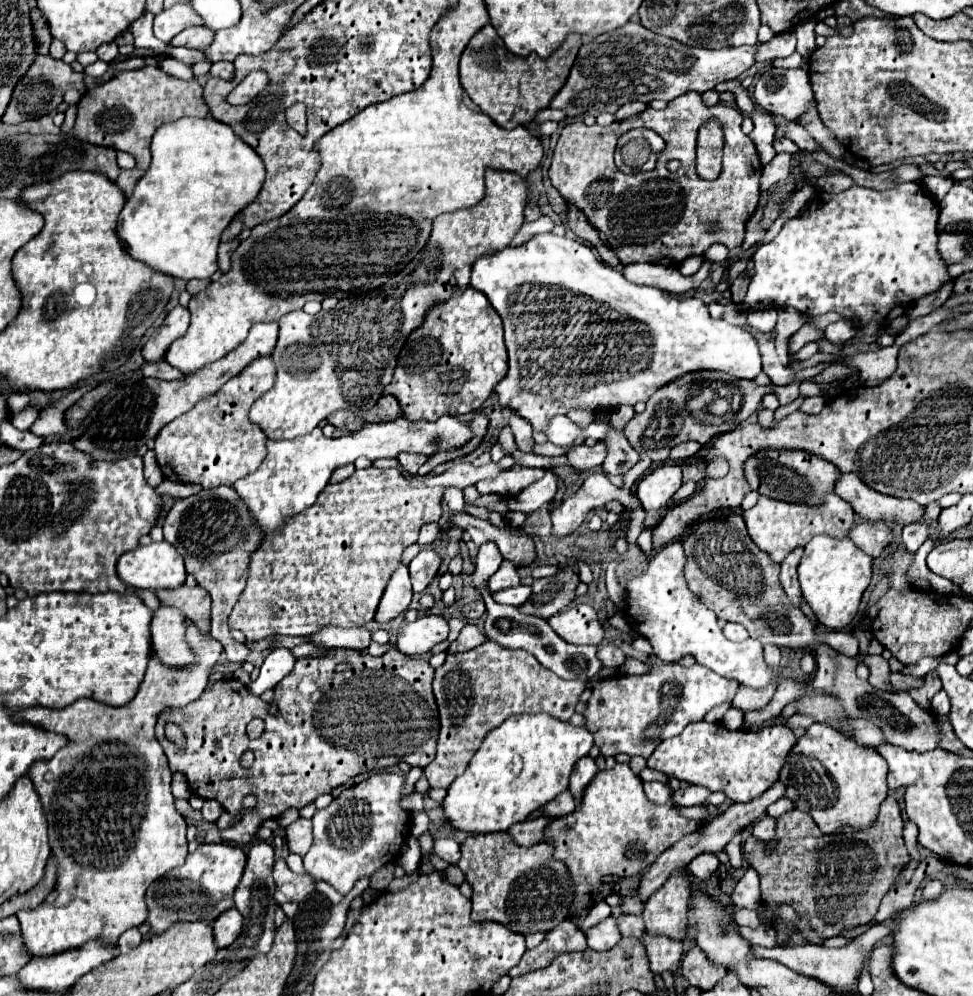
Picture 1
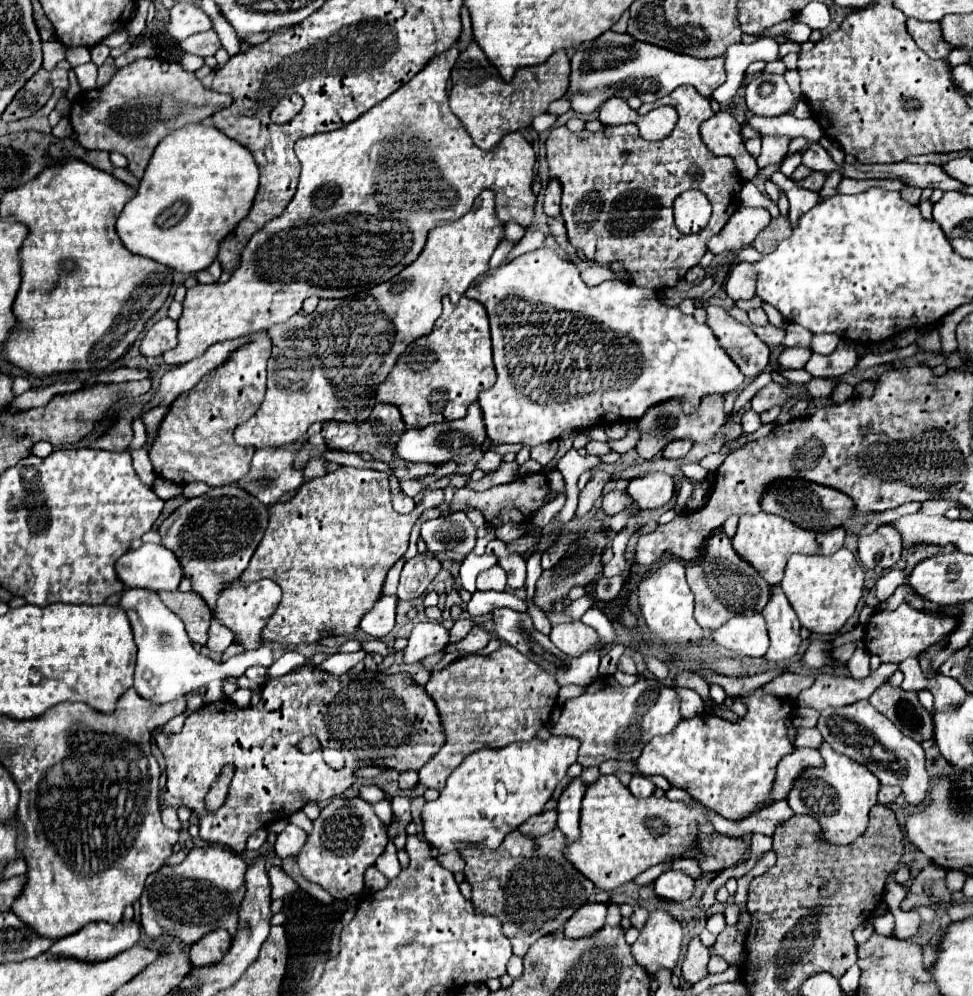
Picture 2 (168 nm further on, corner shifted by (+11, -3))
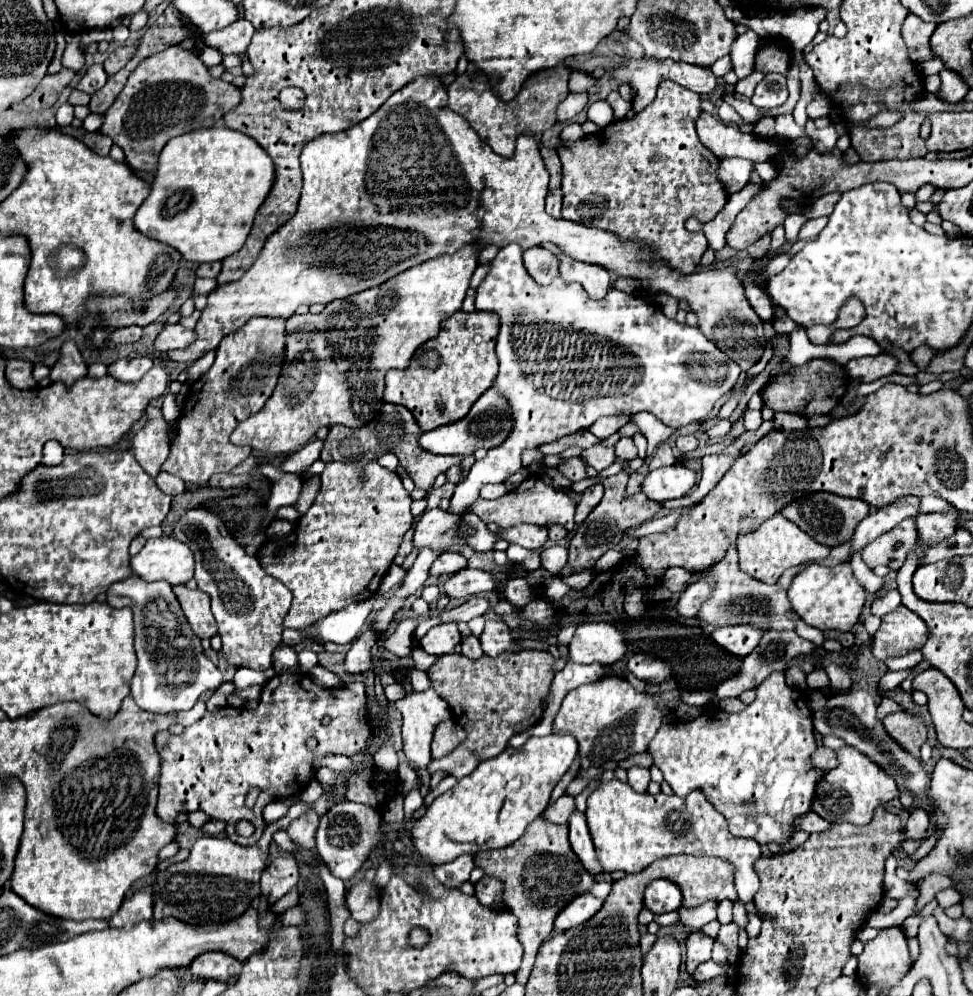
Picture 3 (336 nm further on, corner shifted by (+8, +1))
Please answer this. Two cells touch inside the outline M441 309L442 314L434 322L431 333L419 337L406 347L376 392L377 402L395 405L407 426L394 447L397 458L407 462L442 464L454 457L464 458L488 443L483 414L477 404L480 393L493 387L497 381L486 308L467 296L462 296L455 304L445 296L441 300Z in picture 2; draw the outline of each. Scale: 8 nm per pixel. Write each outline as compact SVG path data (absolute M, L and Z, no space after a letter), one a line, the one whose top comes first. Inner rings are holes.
M445 296L441 309L442 314L434 322L431 333L406 347L376 392L378 403L392 404L399 409L407 428L422 428L464 417L468 406L477 402L480 393L497 381L486 308L467 296L455 304Z
M477 402L468 406L464 417L455 421L445 421L442 423L431 423L422 428L407 428L400 438L394 452L397 458L407 462L423 462L428 464L442 464L454 459L454 457L464 458L472 451L479 450L482 444L488 443L483 414Z

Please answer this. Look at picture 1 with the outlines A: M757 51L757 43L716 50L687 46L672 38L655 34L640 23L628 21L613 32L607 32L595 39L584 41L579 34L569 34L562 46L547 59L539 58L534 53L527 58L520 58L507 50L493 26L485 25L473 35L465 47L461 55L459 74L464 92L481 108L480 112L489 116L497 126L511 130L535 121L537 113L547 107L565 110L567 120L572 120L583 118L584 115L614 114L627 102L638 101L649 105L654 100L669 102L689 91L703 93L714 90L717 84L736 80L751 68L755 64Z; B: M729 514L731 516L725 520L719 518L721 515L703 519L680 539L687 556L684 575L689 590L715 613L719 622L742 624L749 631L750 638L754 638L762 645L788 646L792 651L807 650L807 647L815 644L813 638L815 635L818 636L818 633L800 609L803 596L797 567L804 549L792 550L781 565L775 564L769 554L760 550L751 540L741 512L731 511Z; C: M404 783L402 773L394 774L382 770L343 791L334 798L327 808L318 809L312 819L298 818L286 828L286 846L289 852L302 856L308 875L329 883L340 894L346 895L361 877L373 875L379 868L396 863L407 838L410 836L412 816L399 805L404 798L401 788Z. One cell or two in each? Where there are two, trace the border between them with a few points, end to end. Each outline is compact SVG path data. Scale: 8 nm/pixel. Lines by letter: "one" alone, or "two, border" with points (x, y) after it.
A: two, border (583, 40), (572, 63), (570, 72), (551, 99), (550, 106)
B: two, border (780, 565), (780, 586), (789, 600), (799, 608)
C: two, border (312, 819), (312, 843), (302, 857)

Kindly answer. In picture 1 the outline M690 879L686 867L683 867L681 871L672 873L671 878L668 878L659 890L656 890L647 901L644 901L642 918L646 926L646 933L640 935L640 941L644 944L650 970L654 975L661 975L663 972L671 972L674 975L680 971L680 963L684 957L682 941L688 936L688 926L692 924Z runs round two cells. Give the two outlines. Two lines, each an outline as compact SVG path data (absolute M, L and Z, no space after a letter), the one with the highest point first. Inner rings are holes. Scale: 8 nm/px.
M683 867L672 873L671 878L644 901L642 918L647 934L665 935L677 941L688 936L688 926L692 924L690 879Z
M642 933L640 941L644 944L654 975L671 972L674 975L680 971L680 963L684 957L682 941L677 941L665 935L650 935Z

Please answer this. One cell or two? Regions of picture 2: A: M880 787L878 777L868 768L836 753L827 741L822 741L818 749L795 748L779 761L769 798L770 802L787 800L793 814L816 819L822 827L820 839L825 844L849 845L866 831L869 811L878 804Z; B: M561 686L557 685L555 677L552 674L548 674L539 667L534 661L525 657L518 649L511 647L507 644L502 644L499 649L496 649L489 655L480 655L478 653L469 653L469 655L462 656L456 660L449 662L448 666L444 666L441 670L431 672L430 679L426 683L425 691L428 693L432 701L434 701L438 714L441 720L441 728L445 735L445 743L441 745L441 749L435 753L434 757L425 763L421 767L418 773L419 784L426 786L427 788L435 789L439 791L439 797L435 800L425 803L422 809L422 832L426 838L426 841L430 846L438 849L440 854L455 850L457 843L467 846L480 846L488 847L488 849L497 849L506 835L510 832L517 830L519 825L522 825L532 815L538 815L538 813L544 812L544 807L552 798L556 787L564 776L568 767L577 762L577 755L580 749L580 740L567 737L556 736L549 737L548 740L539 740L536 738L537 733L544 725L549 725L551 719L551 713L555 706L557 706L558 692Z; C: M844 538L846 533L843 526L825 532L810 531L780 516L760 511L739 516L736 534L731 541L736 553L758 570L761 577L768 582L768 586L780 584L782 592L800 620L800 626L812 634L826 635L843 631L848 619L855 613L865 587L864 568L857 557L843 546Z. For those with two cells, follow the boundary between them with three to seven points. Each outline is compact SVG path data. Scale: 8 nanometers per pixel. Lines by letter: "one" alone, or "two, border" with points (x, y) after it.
A: two, border (817, 749), (823, 763), (819, 766), (805, 767), (792, 781), (786, 795), (787, 799)
B: two, border (535, 739), (516, 740), (500, 747), (482, 746), (474, 750), (447, 776), (439, 791)
C: two, border (842, 547), (830, 554), (793, 553), (787, 559), (780, 583)

